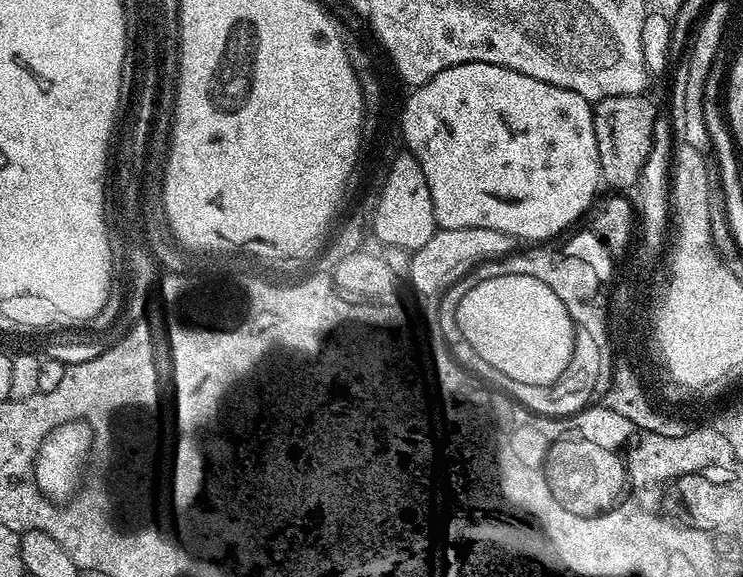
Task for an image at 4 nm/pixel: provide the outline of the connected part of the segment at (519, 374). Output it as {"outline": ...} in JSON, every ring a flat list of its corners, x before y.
{"outline":[[522,274,479,283,466,293,454,315,461,337,468,332,463,343,472,347,496,374,541,389,557,383,578,341,572,315,562,306,558,294,546,282]]}

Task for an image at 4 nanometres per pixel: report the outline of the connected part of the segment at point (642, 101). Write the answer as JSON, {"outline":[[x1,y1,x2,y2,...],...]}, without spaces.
{"outline":[[618,94,614,98,595,101,592,109,594,138,598,142,598,162,603,183,612,190,635,189,646,166,654,138,654,122,658,108,648,101,647,95]]}

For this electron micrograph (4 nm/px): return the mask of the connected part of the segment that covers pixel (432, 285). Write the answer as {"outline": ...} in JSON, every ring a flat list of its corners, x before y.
{"outline":[[463,228,462,230,437,230,417,252,411,253,412,261,408,264,408,276,412,284,424,296,443,297,445,292,464,276,470,274,481,264,489,260,498,260,513,251,514,237,502,234,502,230,485,228]]}

